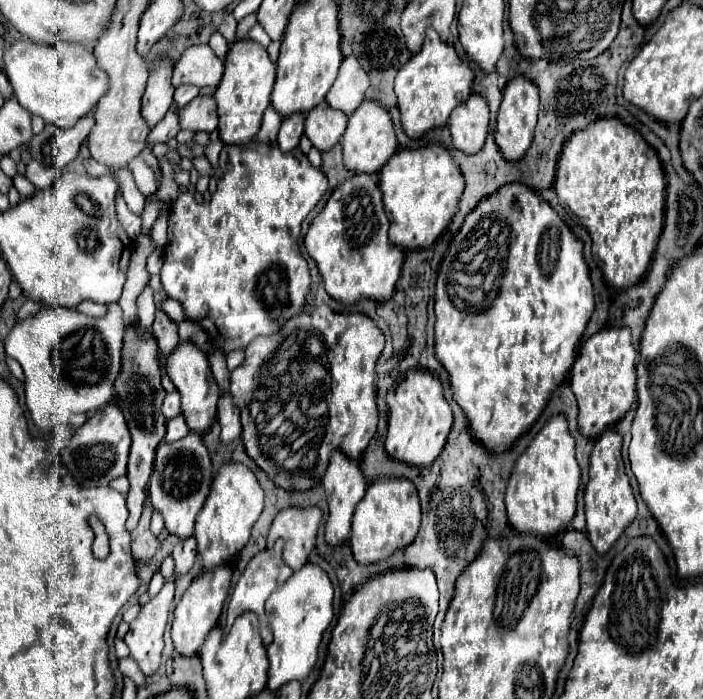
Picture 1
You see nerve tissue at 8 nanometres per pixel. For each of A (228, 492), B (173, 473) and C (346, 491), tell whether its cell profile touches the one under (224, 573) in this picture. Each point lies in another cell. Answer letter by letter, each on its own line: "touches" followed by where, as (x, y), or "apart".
A: touches (218, 565)
B: apart
C: apart

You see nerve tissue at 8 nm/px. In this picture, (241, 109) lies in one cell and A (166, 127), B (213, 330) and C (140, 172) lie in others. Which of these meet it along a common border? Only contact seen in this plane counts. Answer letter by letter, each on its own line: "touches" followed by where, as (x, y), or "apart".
A: apart
B: touches (236, 144)
C: apart

